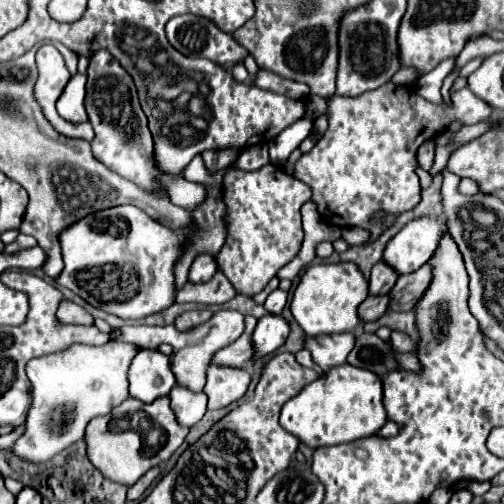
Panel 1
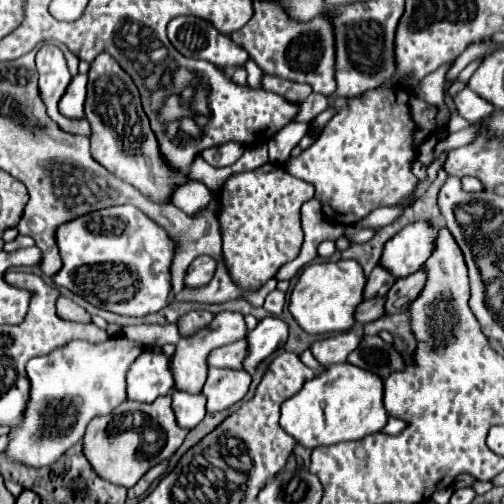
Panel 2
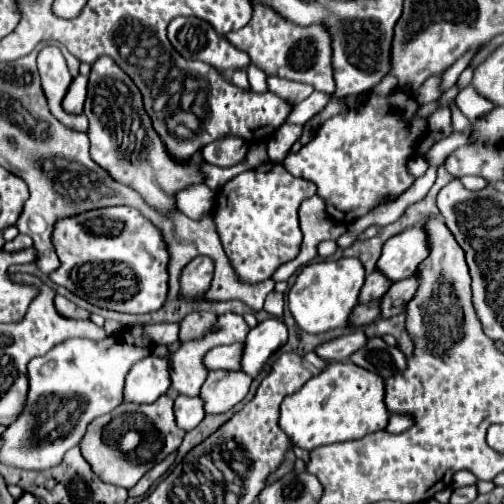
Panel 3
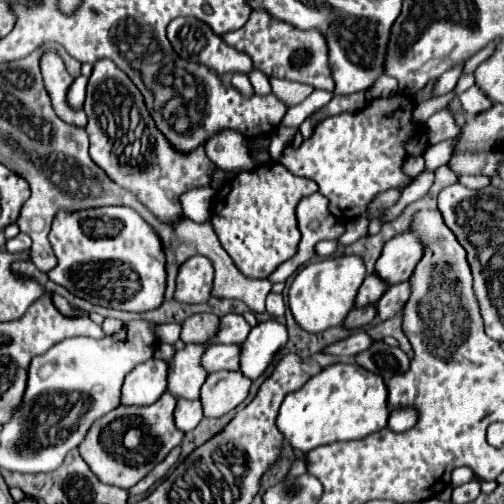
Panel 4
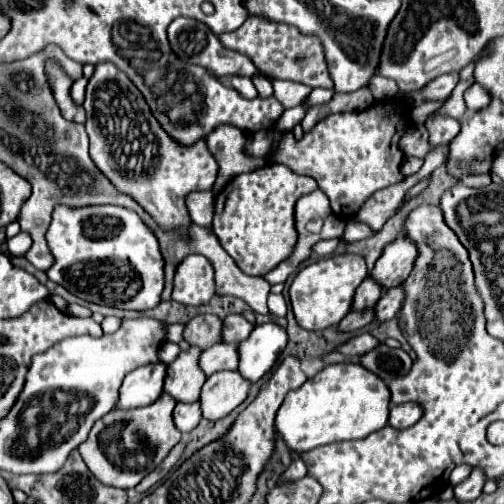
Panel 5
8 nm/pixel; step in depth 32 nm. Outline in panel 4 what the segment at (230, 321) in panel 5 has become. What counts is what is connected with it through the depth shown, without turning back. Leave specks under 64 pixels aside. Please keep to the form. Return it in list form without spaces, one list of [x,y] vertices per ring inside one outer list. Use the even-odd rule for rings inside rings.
[[[240,314],[220,318],[220,330],[210,344],[242,344],[250,332],[250,324]]]

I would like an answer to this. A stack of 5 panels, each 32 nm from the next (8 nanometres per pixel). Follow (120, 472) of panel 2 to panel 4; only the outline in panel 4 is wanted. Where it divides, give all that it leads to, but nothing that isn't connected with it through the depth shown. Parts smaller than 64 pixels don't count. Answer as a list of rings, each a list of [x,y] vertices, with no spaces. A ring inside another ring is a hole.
[[[164,392],[154,404],[150,406],[118,406],[108,416],[102,416],[92,424],[84,444],[80,444],[80,456],[90,466],[90,470],[98,476],[100,482],[118,486],[118,488],[132,488],[140,478],[144,478],[156,464],[160,464],[168,452],[178,446],[184,434],[174,426],[174,412],[176,398],[170,392]]]

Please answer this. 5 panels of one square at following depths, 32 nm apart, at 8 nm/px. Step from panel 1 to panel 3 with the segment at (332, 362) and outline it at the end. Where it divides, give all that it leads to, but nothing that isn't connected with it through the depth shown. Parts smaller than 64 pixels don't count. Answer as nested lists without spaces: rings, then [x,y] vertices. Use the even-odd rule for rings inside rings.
[[[360,330],[360,332],[352,332],[352,334],[346,334],[346,336],[340,336],[332,342],[326,342],[322,346],[316,348],[316,354],[322,356],[322,358],[328,358],[328,360],[346,360],[348,356],[352,356],[354,352],[358,352],[360,348],[364,348],[368,344],[368,336]]]

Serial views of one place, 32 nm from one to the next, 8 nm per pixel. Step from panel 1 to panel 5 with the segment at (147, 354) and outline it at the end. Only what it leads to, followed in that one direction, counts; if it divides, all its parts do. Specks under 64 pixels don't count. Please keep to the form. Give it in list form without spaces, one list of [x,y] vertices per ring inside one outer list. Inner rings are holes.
[[[150,364],[144,368],[132,370],[122,386],[116,408],[140,408],[152,404],[162,394],[166,364]]]

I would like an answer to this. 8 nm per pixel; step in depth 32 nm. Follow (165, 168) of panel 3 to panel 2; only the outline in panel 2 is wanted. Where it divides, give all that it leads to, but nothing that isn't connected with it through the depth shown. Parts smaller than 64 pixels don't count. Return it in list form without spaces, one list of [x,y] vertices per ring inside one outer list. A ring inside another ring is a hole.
[[[100,54],[90,66],[84,114],[92,126],[92,158],[98,164],[104,164],[104,168],[116,178],[138,188],[148,200],[156,204],[170,204],[174,190],[180,184],[190,182],[188,170],[170,168],[164,160],[156,134],[150,128],[150,120],[142,110],[138,88],[108,54]]]

